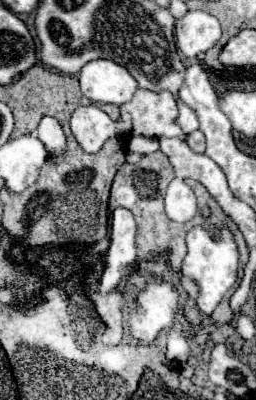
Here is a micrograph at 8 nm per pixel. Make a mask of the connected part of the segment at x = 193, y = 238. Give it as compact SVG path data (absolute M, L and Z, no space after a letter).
M192 227L186 235L186 245L188 245L188 255L182 263L182 275L188 275L196 279L200 285L200 297L196 299L196 305L200 313L212 315L214 309L218 307L220 299L224 293L236 283L238 275L238 247L234 241L234 233L226 227L214 227L214 229L204 229L204 227Z

